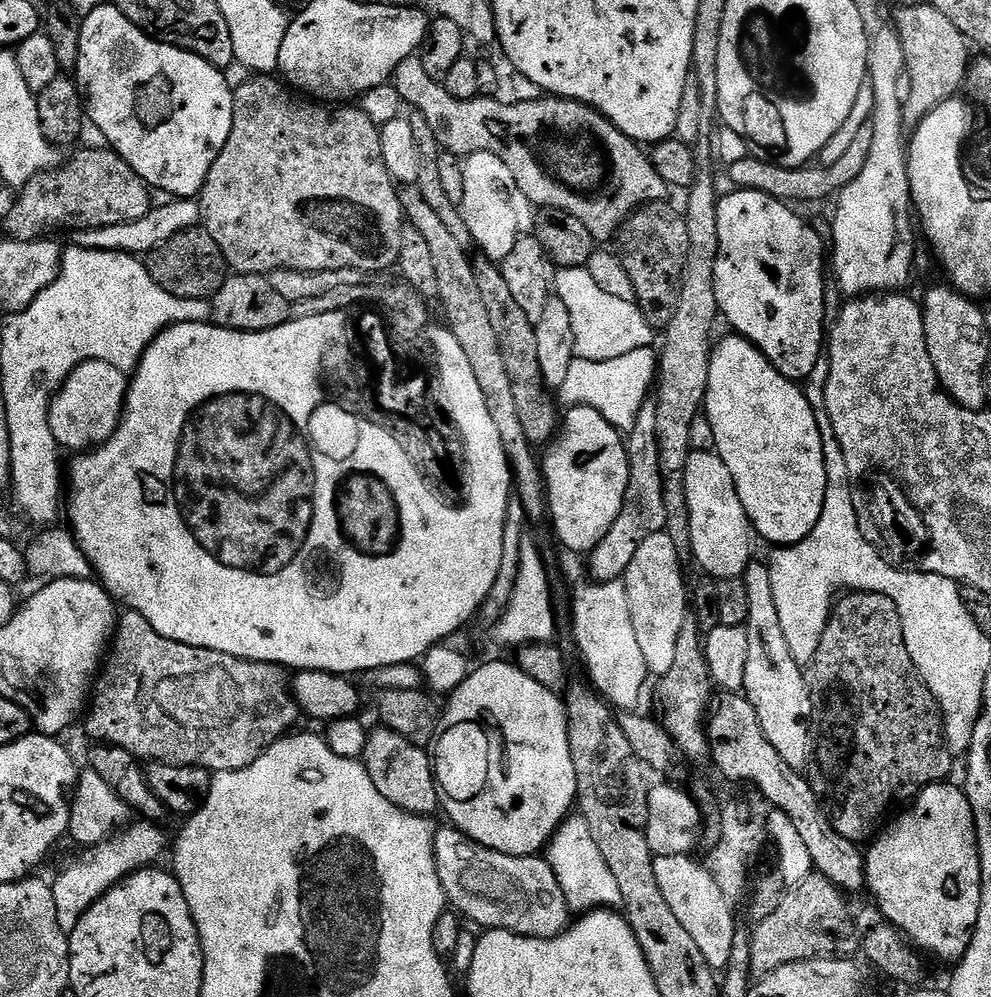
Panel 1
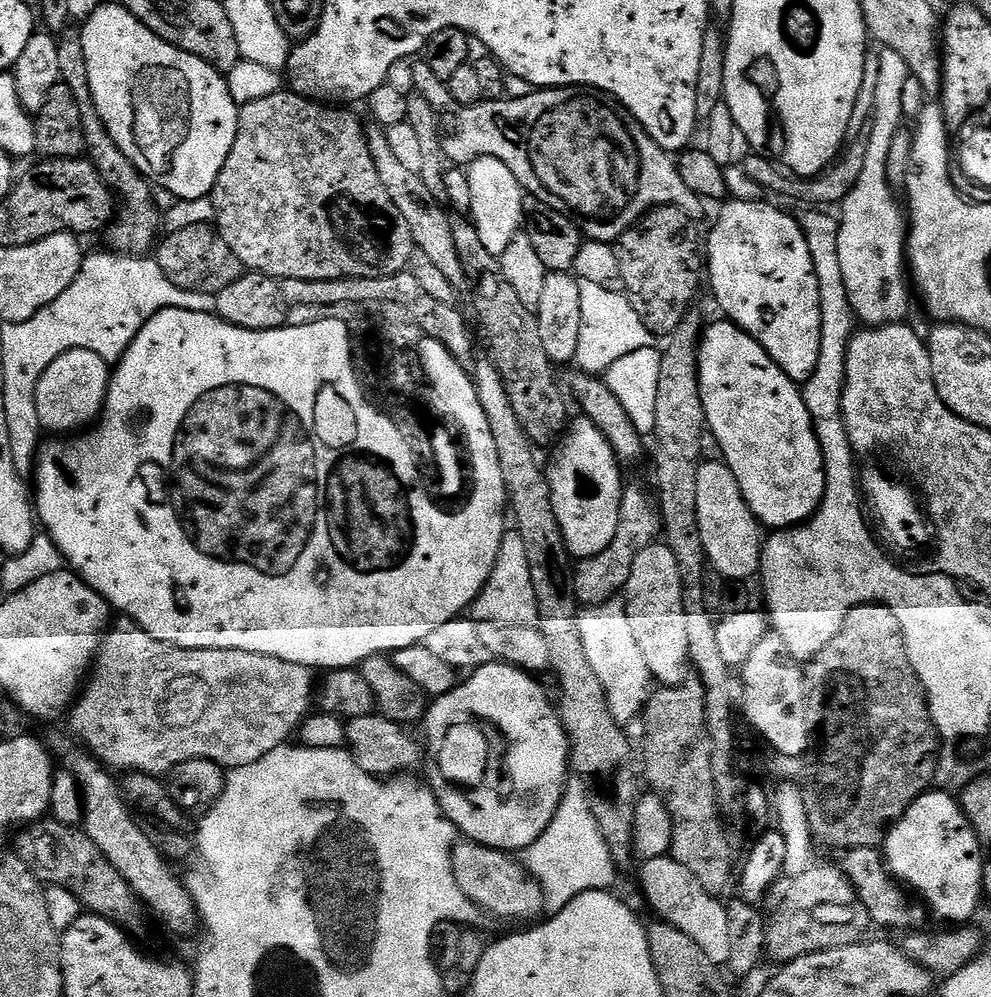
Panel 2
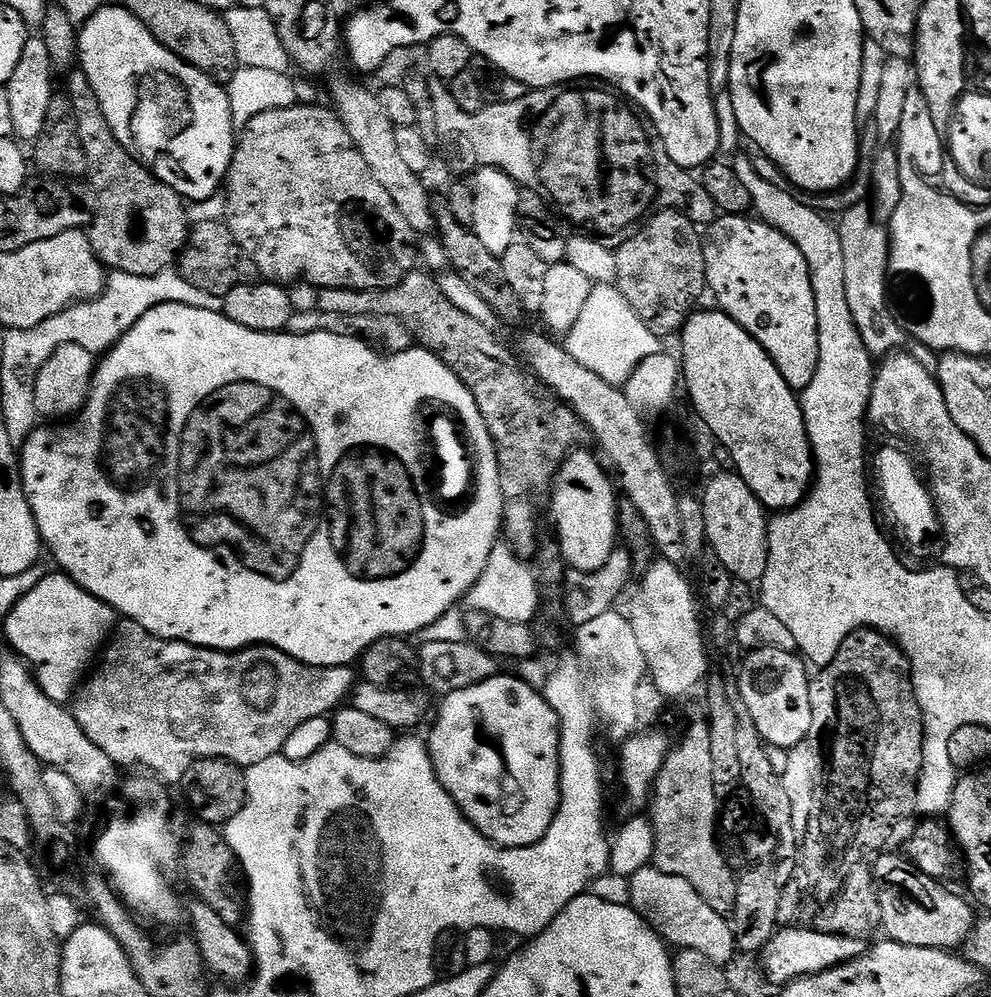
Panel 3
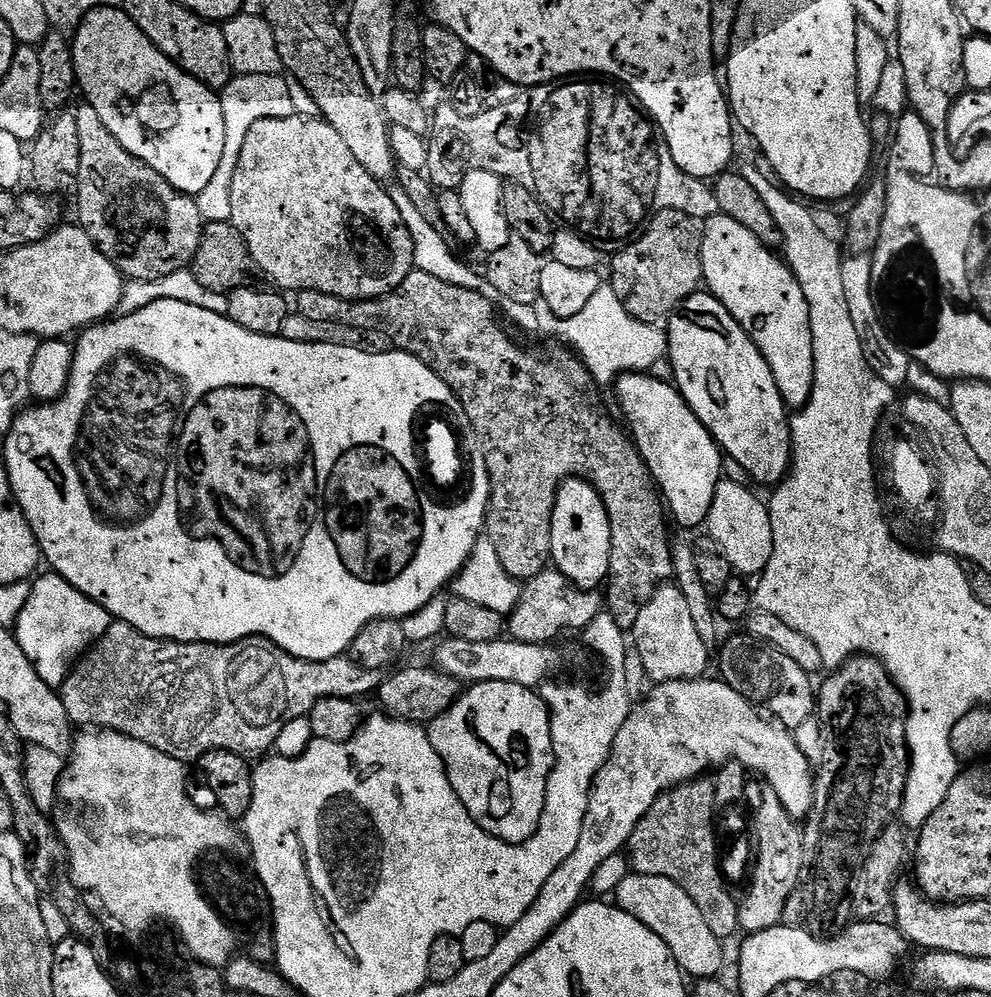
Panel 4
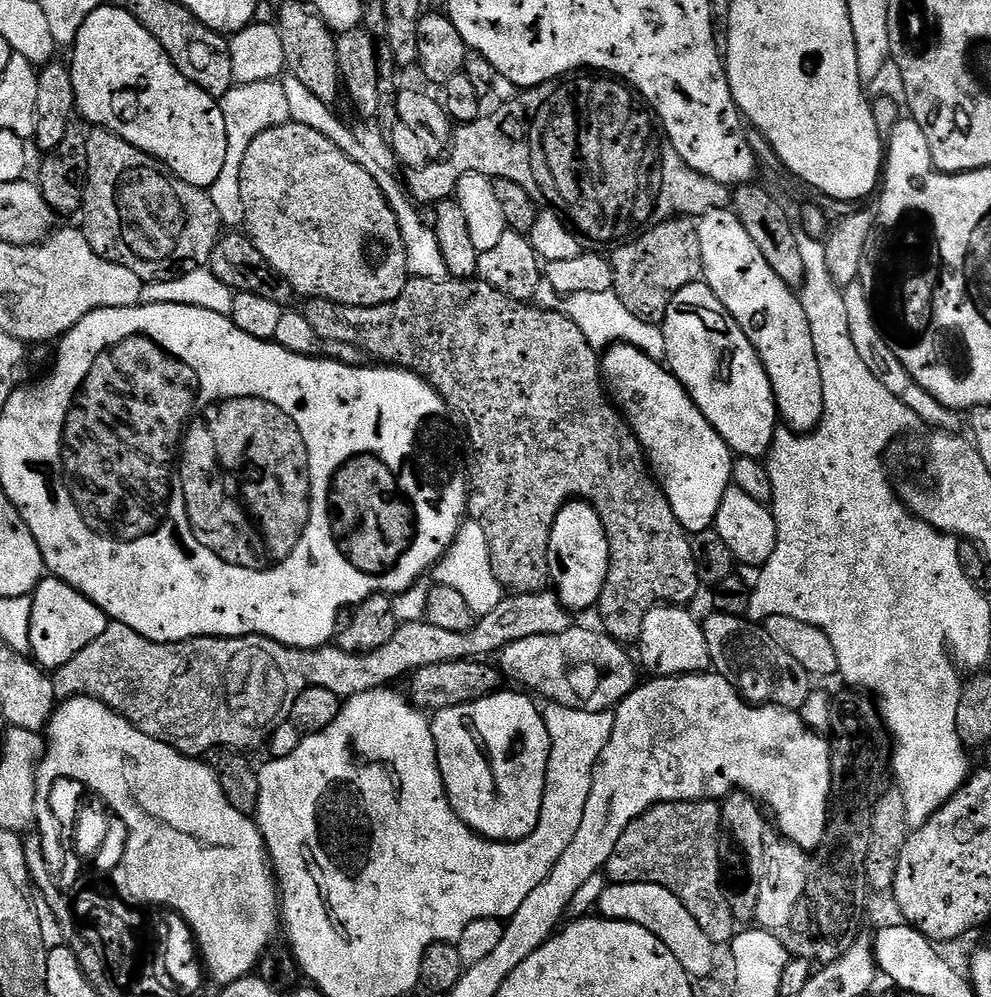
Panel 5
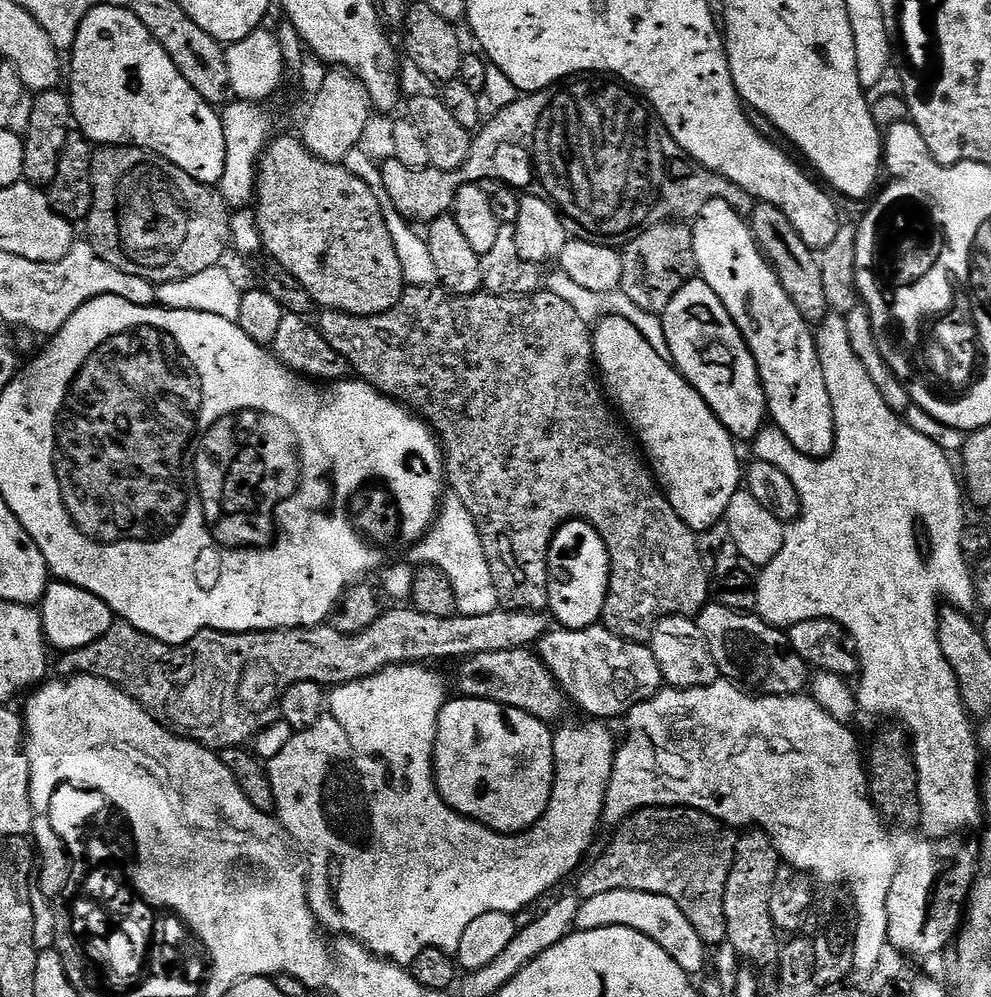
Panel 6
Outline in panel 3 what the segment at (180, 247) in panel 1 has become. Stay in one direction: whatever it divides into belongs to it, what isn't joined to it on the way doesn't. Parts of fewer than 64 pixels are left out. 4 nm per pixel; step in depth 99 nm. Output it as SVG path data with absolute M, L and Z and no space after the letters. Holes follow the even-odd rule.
M219 220L202 222L188 233L188 240L178 257L178 271L190 286L206 290L210 294L223 297L224 293L243 284L255 284L258 273L252 259L238 246L227 223Z

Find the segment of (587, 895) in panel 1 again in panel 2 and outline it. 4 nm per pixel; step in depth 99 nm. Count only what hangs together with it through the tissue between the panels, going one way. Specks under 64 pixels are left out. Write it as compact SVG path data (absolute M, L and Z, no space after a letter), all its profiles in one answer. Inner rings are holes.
M579 778L569 779L565 783L564 796L560 799L560 805L550 826L546 826L544 833L530 847L523 849L522 863L538 884L540 880L541 886L544 887L544 896L548 899L547 911L552 914L561 912L574 898L578 898L578 894L602 892L613 887L611 884L616 880L618 865L612 859L610 846L606 846L606 838L602 838L602 830L598 828L598 822L594 818L588 787Z

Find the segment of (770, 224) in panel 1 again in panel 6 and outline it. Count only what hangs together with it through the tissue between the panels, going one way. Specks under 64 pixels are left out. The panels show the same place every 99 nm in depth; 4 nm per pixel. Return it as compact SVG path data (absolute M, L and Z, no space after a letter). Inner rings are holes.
M711 200L706 202L706 206L702 206L700 215L696 217L691 229L699 279L706 281L710 290L718 294L722 306L726 306L730 318L742 334L760 375L764 397L768 400L768 416L771 423L779 428L782 434L786 434L786 438L790 438L790 442L802 454L817 458L830 455L836 441L834 410L830 394L826 390L826 378L818 362L813 329L802 318L802 314L798 314L798 306L794 306L786 290L782 290L776 271L764 259L764 253L752 237L749 221L740 216L734 210L734 206L730 206L730 202Z

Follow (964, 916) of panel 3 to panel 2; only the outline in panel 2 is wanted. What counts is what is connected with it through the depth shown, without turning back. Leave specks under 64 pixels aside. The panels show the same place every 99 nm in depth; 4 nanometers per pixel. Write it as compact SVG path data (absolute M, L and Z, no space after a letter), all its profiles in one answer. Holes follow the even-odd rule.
M849 848L841 856L844 857L838 861L838 867L854 886L862 906L866 906L870 914L873 925L880 927L881 924L884 928L904 928L903 930L920 930L925 927L925 905L909 895L889 872L880 848Z

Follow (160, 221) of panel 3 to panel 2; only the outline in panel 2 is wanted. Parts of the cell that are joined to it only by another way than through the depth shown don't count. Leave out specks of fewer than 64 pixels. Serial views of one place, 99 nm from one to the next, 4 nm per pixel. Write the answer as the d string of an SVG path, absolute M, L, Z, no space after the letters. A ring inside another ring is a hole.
M65 31L59 37L58 70L62 83L74 94L74 102L82 118L87 159L91 160L92 165L98 170L102 182L106 182L108 189L118 197L118 211L106 229L107 247L125 256L144 256L151 253L161 235L160 212L156 209L155 202L152 201L153 189L149 181L137 172L135 166L124 157L122 150L118 150L116 143L110 139L104 123L100 120L100 115L96 113L96 108L92 105L90 82L86 78L86 60L82 54L82 42L75 31Z

